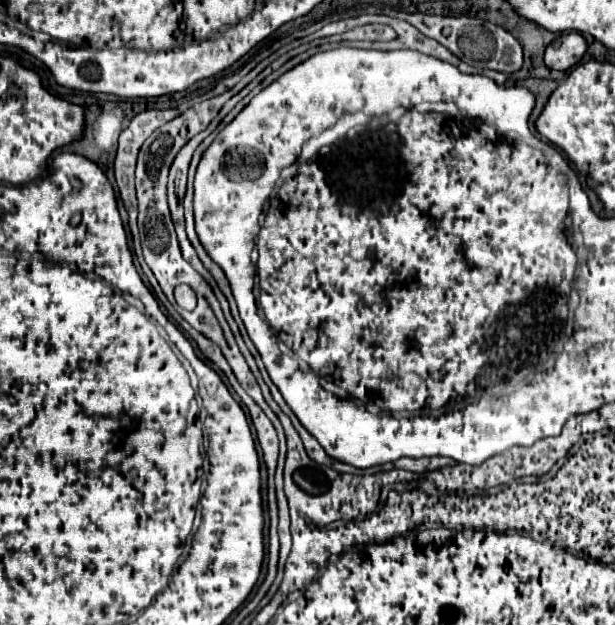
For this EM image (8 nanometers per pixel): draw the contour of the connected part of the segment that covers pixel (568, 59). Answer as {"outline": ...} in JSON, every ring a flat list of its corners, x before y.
{"outline":[[577,32,557,36,545,50,545,64,553,70,567,70,575,66,587,50,587,40]]}

